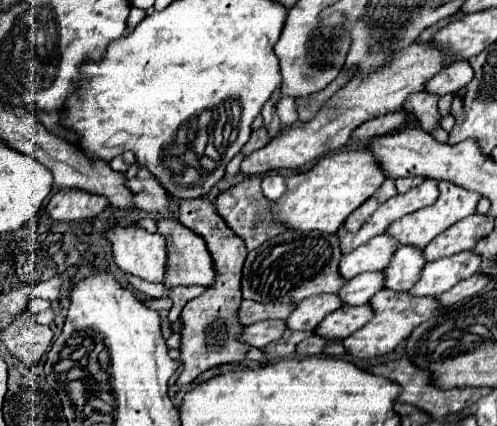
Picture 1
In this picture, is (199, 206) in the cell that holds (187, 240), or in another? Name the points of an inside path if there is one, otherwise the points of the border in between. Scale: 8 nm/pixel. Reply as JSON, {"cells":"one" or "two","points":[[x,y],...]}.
{"cells":"two","points":[[178,221],[194,231],[194,233],[198,233],[206,241],[206,245],[208,245],[208,249],[212,253],[217,277],[214,284],[207,288]]}

